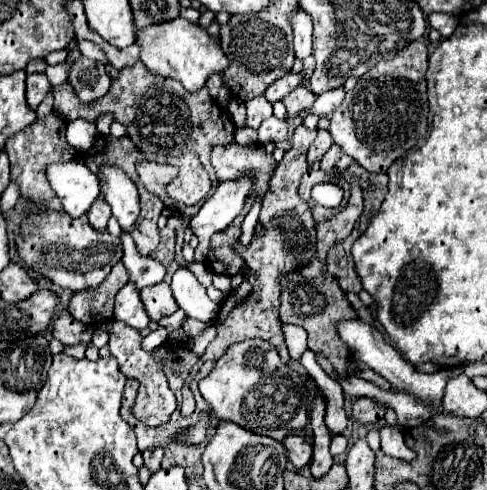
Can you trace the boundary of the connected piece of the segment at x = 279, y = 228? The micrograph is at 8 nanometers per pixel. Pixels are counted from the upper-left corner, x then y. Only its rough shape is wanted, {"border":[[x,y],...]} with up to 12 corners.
{"border":[[302,124],[262,198],[252,270],[222,302],[202,362],[262,338],[288,362],[280,278],[316,252],[298,196],[316,130]]}

